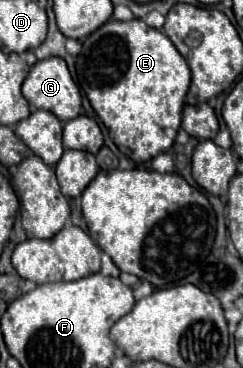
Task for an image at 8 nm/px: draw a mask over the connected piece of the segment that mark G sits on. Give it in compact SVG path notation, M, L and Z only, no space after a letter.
M49 57L49 59L37 61L31 67L27 79L23 81L23 89L21 91L23 91L23 97L29 101L31 107L51 111L59 121L71 121L73 117L81 115L81 93L79 93L79 87L71 79L67 63L61 57Z

